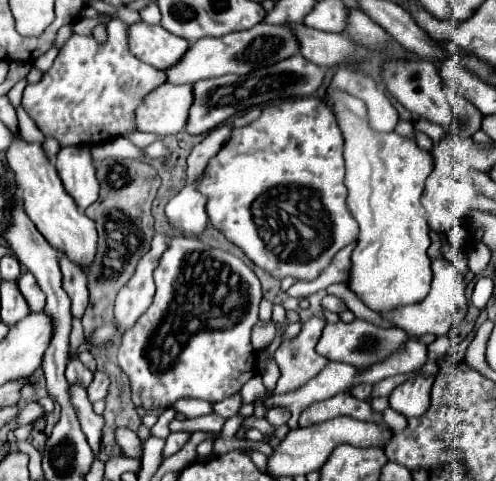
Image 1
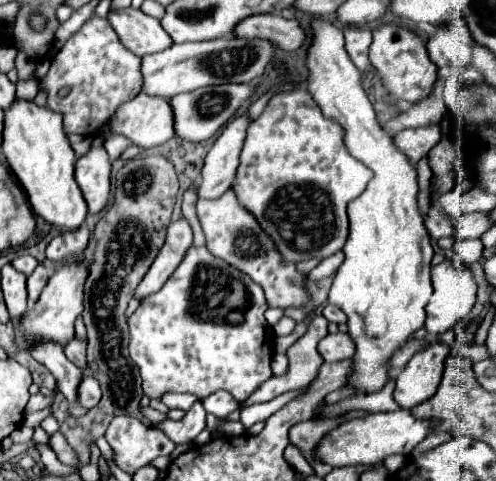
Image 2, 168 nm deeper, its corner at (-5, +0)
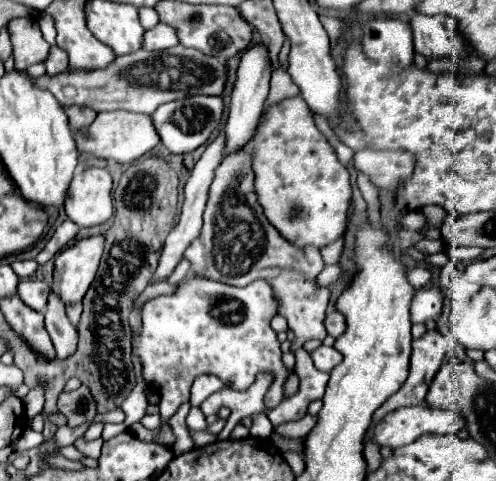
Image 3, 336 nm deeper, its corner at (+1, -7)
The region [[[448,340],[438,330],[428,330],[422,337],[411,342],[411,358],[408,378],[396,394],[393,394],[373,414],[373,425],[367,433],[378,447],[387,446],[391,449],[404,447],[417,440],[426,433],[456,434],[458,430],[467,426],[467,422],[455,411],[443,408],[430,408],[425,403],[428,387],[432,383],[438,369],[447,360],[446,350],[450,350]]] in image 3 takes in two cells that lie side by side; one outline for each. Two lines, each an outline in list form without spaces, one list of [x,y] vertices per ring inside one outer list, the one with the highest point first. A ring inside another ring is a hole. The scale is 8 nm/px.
[[[428,330],[422,337],[413,339],[413,342],[411,342],[408,378],[406,378],[398,392],[388,398],[388,400],[374,412],[373,425],[379,424],[389,412],[394,412],[394,410],[399,410],[407,406],[416,406],[417,404],[425,403],[428,387],[430,387],[435,374],[438,373],[438,369],[442,367],[442,363],[447,360],[447,356],[444,357],[444,354],[446,354],[446,350],[449,351],[450,348],[448,340],[446,340],[444,335],[440,334],[438,330]]]
[[[422,403],[389,412],[379,424],[372,425],[369,428],[367,435],[368,438],[378,444],[378,447],[387,446],[393,449],[404,447],[428,432],[434,434],[456,434],[458,430],[463,429],[465,426],[467,426],[467,422],[460,413],[449,411],[449,409],[430,408],[427,407],[427,403]]]

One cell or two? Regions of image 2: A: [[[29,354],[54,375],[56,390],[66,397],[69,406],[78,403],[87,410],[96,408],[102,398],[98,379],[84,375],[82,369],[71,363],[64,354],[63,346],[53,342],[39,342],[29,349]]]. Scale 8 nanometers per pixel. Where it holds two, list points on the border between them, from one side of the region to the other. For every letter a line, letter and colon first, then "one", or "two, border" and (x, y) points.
A: two, border (84, 375), (77, 386), (77, 402)

